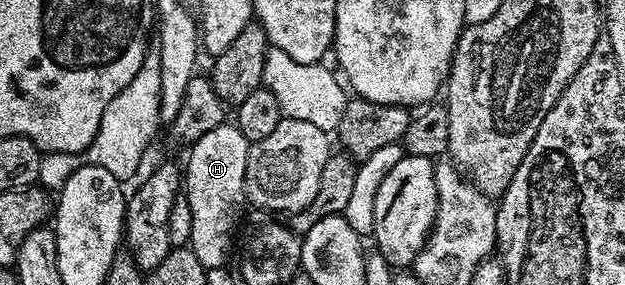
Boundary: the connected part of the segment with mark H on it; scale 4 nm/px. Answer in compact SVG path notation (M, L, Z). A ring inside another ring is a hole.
M230 122L216 126L216 130L208 130L208 134L189 145L186 168L184 164L184 195L188 206L192 206L192 234L188 246L206 269L225 268L231 263L242 207L248 204L246 167L250 146L250 141Z

